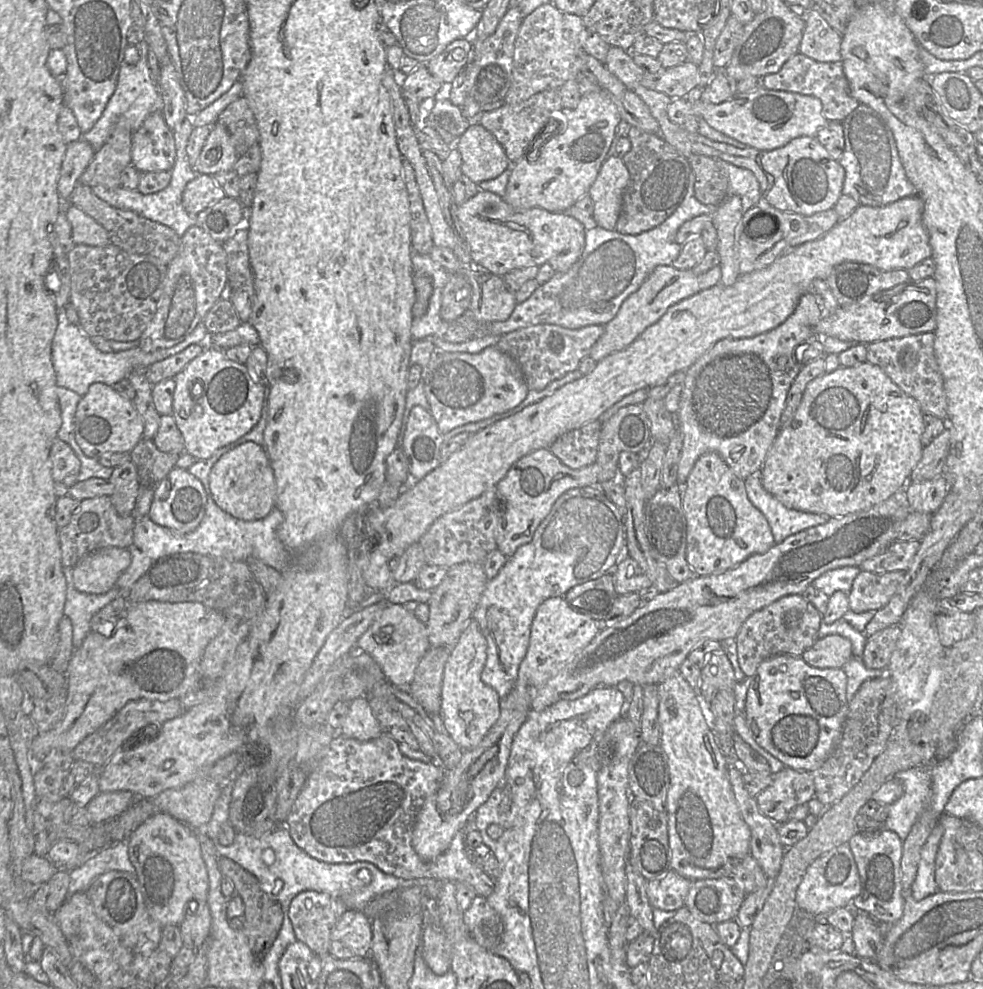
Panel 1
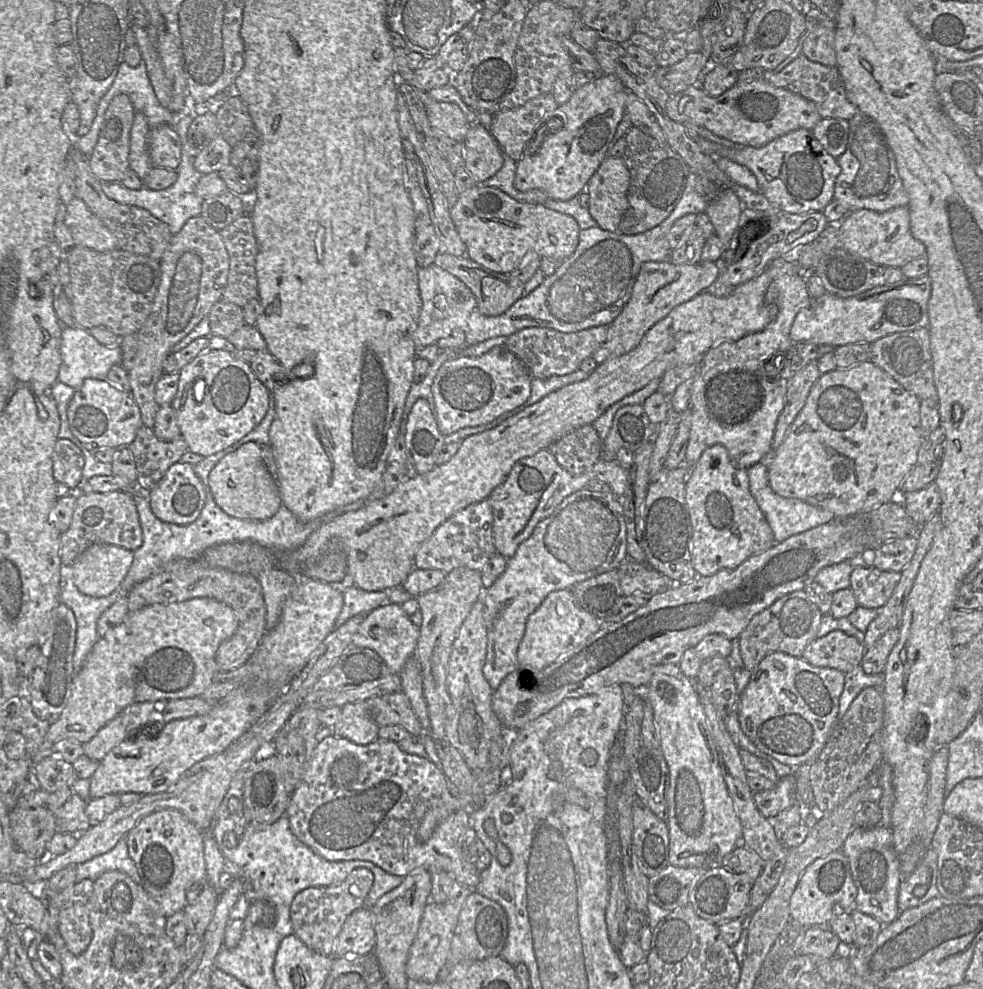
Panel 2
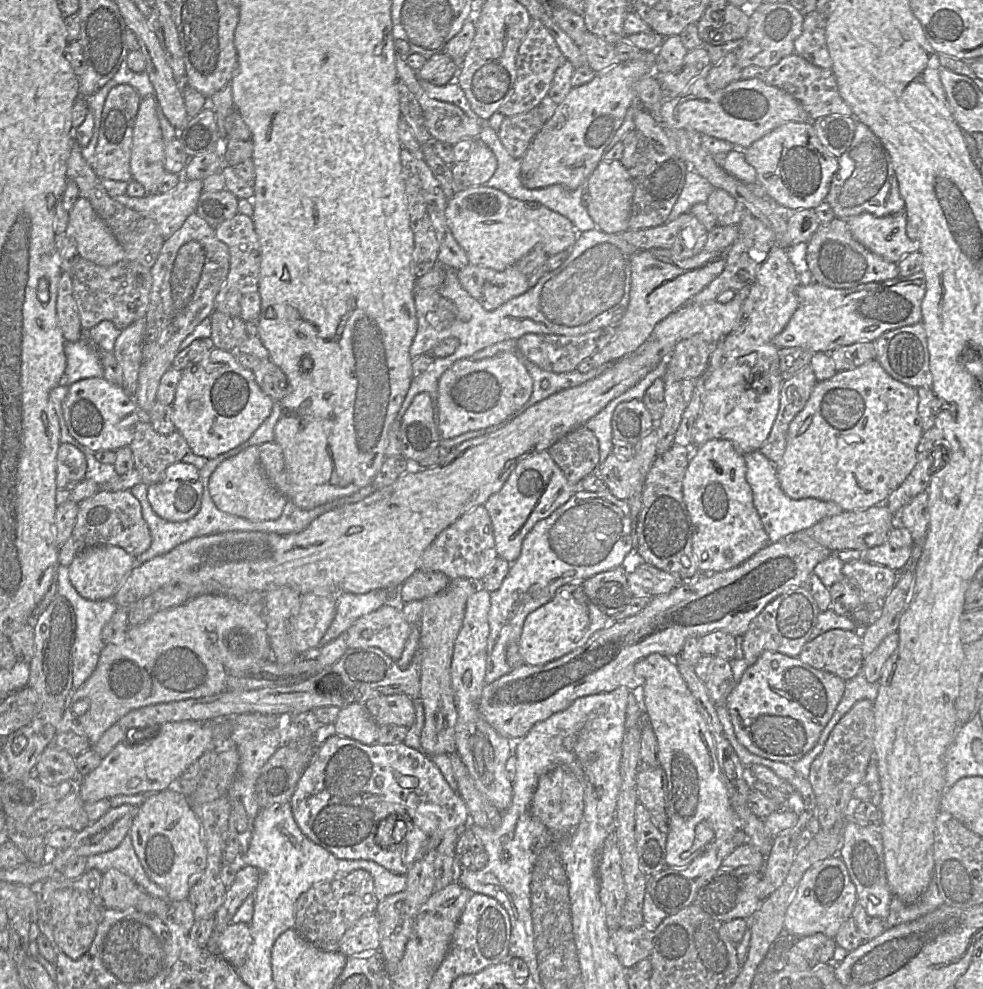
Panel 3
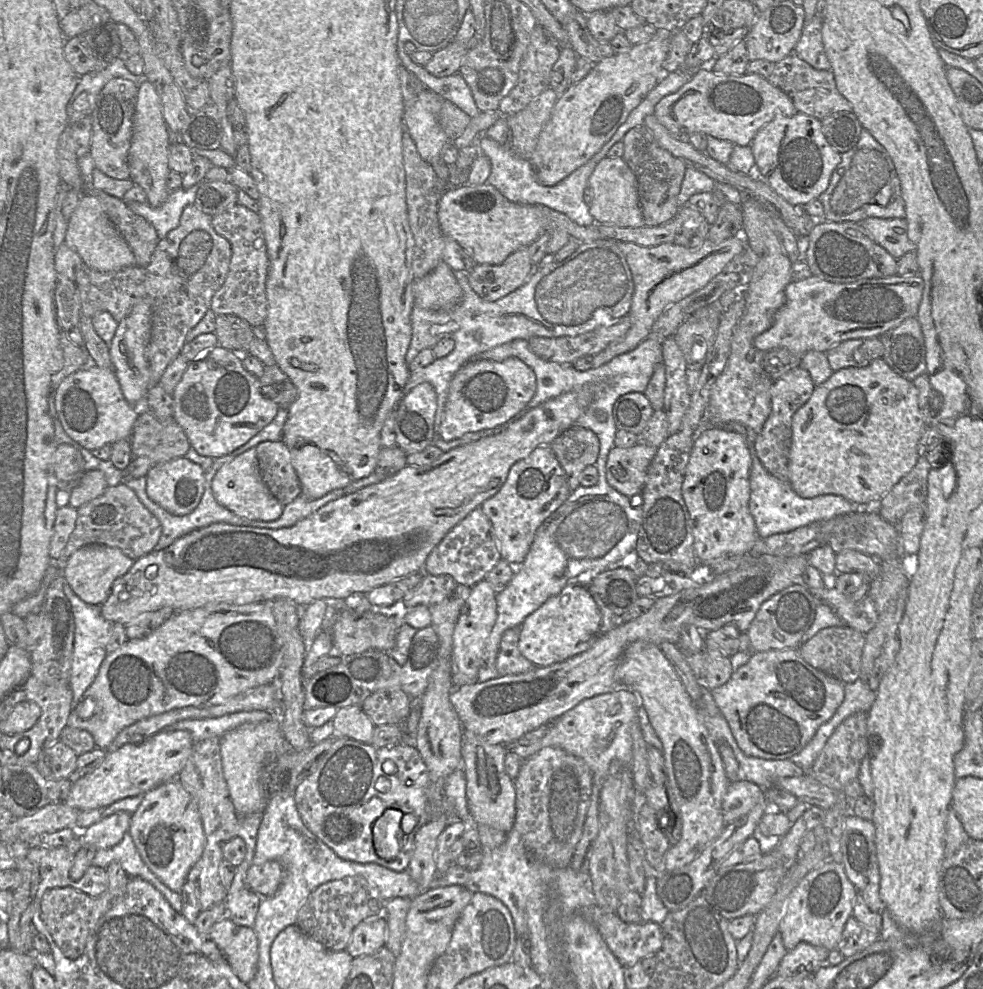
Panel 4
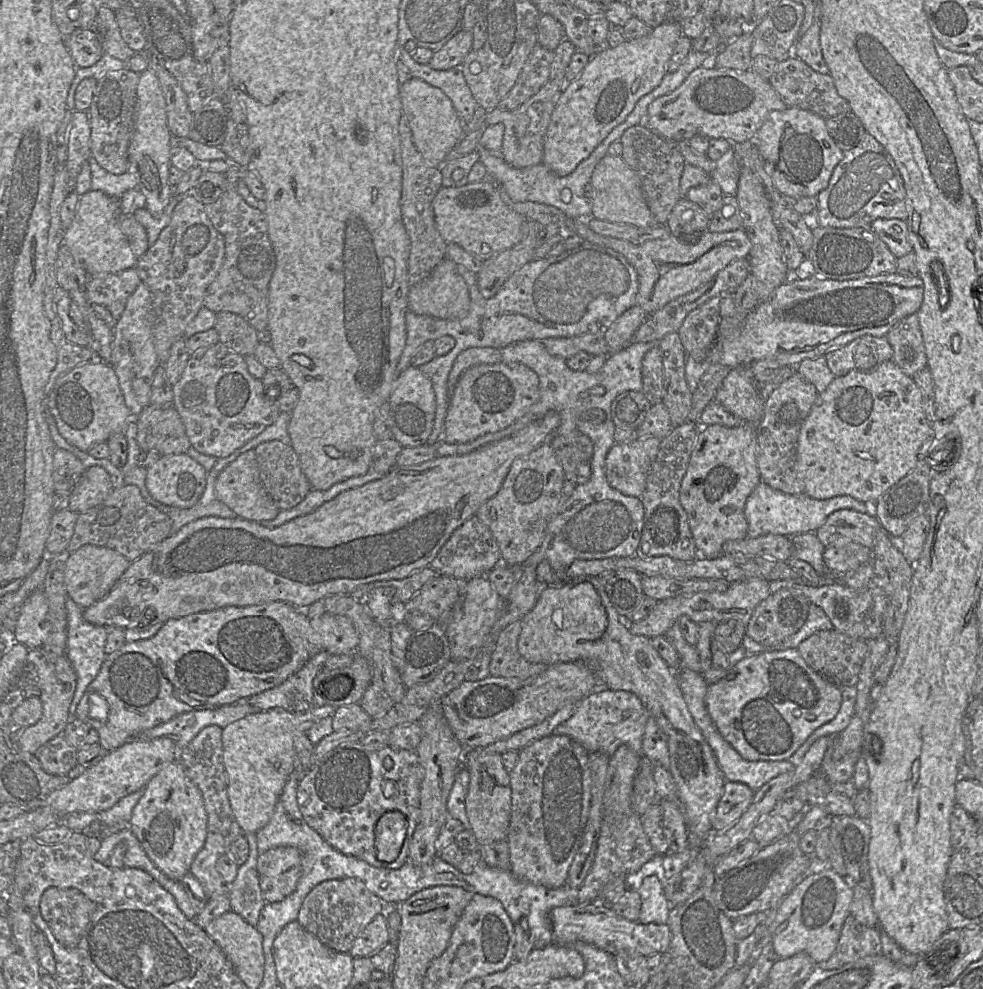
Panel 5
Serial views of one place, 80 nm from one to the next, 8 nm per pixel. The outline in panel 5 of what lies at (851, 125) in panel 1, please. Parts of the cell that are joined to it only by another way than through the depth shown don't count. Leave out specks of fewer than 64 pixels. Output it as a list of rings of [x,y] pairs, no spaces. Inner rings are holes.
[[[867,131],[860,142],[852,149],[844,152],[844,157],[835,166],[828,186],[820,191],[817,198],[816,224],[821,227],[855,228],[870,227],[878,218],[897,218],[907,220],[904,185],[898,186],[891,165],[896,165],[890,153]]]

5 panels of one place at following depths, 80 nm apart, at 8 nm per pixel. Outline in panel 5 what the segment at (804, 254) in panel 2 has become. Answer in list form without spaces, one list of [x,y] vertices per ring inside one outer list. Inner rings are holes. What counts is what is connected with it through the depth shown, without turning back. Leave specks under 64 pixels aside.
[[[878,218],[870,224],[870,228],[885,242],[896,258],[913,251],[913,246],[908,241],[907,222],[905,220]]]

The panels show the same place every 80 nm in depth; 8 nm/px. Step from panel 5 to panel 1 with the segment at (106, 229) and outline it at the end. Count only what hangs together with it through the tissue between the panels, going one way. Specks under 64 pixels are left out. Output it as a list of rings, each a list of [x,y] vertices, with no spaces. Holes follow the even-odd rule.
[[[70,204],[65,215],[71,224],[72,239],[76,245],[106,246],[111,243],[107,231],[80,208]]]

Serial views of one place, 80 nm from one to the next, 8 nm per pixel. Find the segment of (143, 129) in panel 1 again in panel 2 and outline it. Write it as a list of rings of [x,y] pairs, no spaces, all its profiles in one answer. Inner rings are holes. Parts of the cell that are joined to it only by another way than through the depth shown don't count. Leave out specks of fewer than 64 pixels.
[[[173,125],[152,127],[148,137],[149,154],[153,167],[176,170],[181,162],[182,142]]]

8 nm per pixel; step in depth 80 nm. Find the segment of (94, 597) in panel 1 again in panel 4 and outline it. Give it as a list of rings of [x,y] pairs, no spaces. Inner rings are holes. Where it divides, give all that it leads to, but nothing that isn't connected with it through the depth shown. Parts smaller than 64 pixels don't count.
[[[65,578],[63,590],[71,604],[75,622],[73,656],[70,675],[70,687],[73,692],[70,709],[71,712],[76,710],[76,706],[80,698],[93,683],[99,672],[101,663],[107,655],[106,645],[109,641],[114,623],[106,620],[101,615],[100,606],[87,604],[82,601],[71,589]]]

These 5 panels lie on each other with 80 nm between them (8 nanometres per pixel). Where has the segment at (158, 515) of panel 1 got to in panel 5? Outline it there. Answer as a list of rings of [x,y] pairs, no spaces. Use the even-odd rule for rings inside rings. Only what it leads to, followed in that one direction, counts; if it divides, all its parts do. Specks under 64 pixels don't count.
[[[188,454],[161,456],[147,469],[145,486],[153,499],[167,506],[190,508],[204,492],[208,472]]]

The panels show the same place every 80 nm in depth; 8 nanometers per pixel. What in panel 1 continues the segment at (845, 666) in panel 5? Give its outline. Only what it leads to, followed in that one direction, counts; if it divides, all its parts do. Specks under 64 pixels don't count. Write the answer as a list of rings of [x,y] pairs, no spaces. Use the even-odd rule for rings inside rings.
[[[830,634],[818,638],[809,649],[801,655],[810,666],[824,668],[842,668],[852,657],[851,642],[840,635]]]

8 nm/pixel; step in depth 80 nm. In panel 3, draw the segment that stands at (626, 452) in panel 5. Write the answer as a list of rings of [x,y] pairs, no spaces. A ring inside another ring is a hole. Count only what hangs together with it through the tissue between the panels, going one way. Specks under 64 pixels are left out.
[[[611,453],[594,472],[610,493],[619,500],[628,500],[634,494],[641,494],[645,478],[641,474],[640,464],[632,457],[622,460]]]

